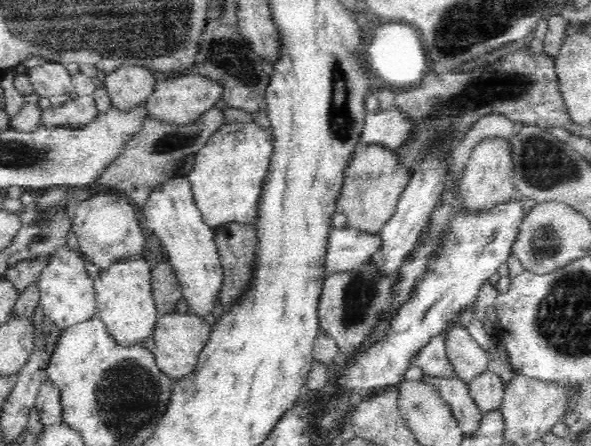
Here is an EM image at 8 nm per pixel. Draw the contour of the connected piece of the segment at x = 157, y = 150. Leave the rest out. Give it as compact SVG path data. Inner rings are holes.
M216 104L187 125L172 125L155 116L148 116L145 119L143 132L127 145L123 155L115 159L115 162L111 163L95 182L115 188L117 193L133 199L135 205L142 207L153 189L170 177L177 177L180 174L183 159L200 151L207 143L207 139L223 125L223 117L225 117L223 107L219 109Z

